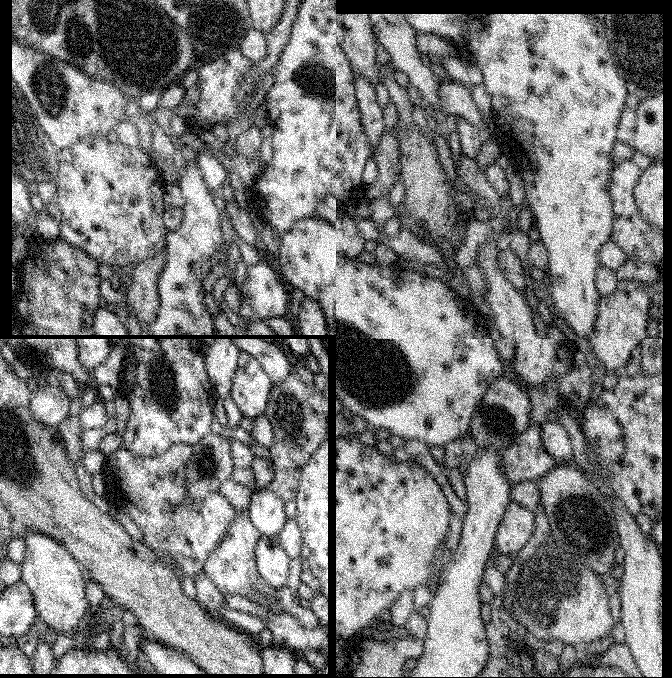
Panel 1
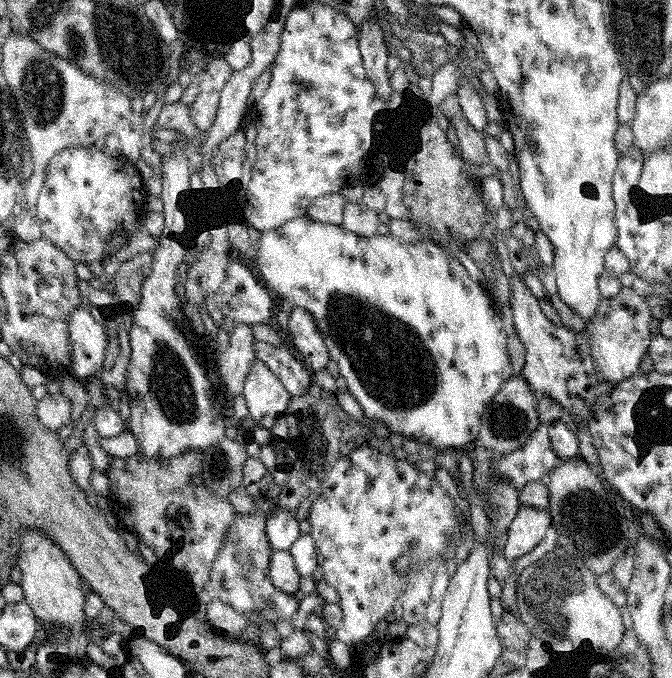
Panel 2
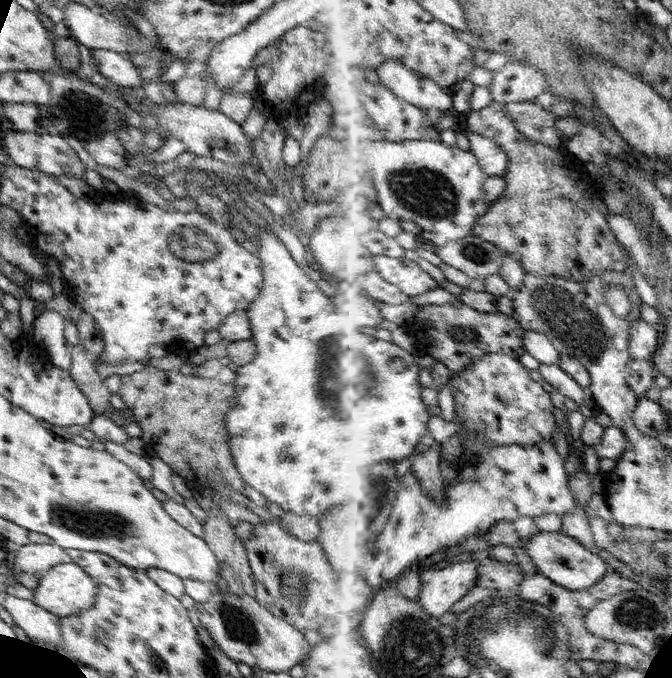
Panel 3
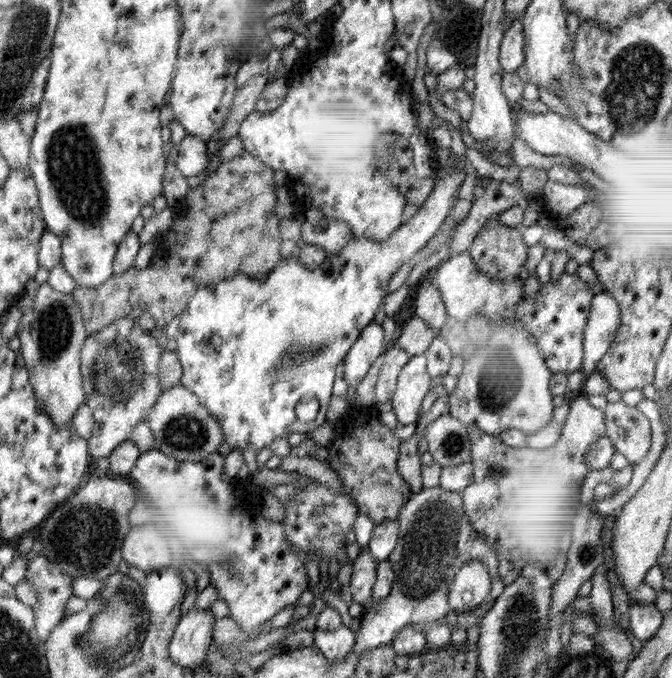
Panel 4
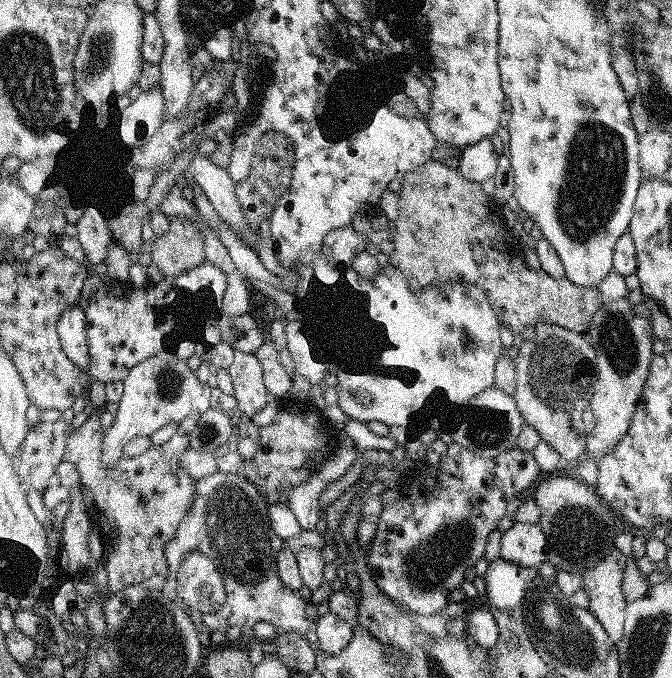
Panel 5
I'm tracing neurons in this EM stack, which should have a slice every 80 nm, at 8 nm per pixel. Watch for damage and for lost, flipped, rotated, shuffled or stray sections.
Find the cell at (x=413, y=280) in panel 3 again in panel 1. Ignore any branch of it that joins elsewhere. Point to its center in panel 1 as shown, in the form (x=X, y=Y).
(x=250, y=386)

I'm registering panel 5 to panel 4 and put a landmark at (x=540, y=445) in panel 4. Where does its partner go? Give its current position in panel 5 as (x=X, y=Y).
(x=129, y=451)

